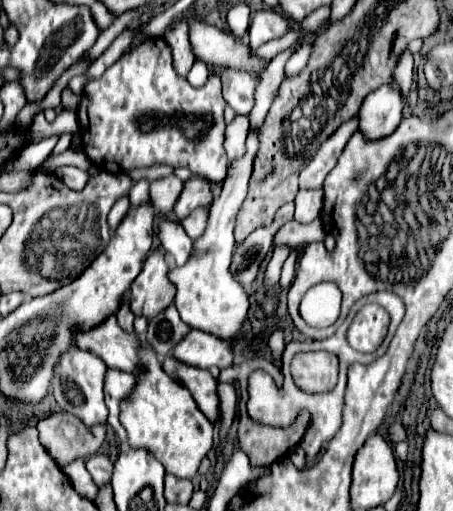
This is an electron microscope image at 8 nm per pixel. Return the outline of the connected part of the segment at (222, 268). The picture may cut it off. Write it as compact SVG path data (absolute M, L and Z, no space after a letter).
M249 130L247 140L245 140L245 154L229 164L221 194L211 204L207 230L197 240L197 254L193 254L193 258L185 266L173 268L169 272L169 280L177 288L175 306L181 314L181 320L189 324L191 328L209 332L221 340L233 340L239 334L249 314L249 296L243 290L243 286L231 276L229 266L231 266L231 254L233 254L233 244L235 244L235 238L233 238L235 216L247 196L247 184L249 184L249 176L253 170L253 158L257 150L259 150L259 132Z

